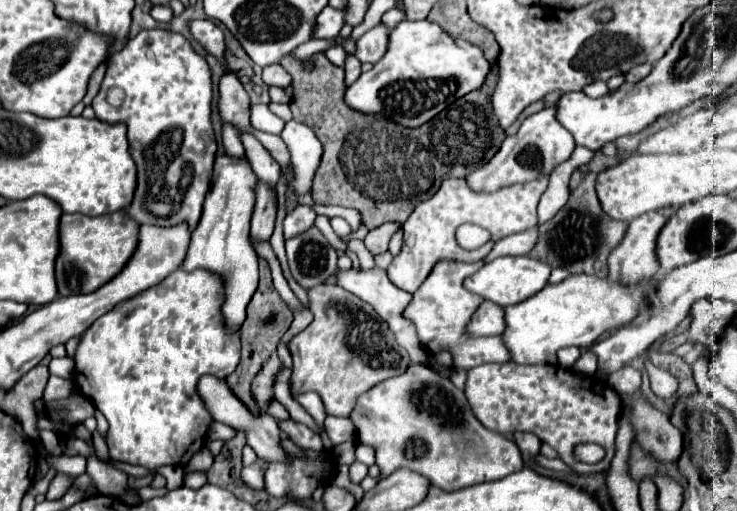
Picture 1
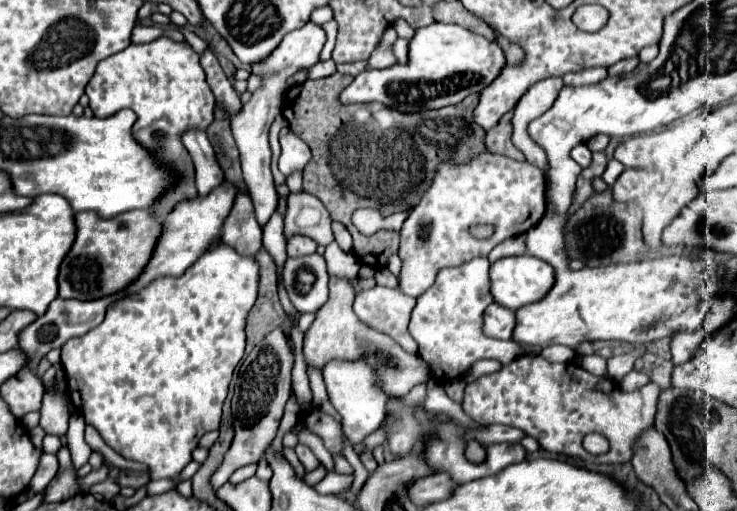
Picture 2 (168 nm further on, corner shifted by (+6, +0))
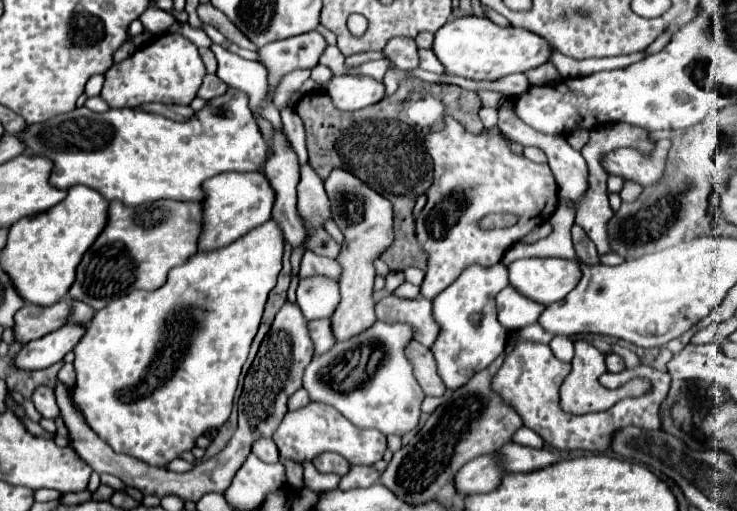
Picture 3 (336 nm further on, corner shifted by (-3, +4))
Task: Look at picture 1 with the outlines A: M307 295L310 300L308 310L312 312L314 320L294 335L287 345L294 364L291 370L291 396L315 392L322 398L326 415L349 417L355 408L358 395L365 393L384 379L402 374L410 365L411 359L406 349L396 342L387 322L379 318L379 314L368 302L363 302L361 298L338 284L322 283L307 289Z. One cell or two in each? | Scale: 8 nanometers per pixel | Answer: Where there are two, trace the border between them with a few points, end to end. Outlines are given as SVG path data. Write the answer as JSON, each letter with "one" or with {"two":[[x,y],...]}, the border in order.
{"A":"one"}

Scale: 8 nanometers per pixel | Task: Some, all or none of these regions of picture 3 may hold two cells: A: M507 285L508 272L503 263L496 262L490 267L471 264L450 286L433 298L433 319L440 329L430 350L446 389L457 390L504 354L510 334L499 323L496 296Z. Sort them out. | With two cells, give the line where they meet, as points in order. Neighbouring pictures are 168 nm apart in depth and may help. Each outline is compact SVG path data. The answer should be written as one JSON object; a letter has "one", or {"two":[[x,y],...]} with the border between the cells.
{"A":"one"}

